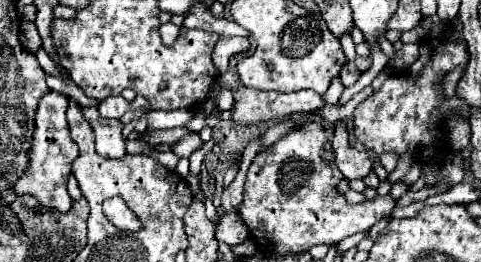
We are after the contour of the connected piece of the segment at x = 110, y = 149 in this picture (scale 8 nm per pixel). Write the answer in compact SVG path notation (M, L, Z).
M96 107L82 109L84 117L94 127L96 151L102 157L120 159L126 155L126 137L122 135L122 123L118 119L102 119Z

